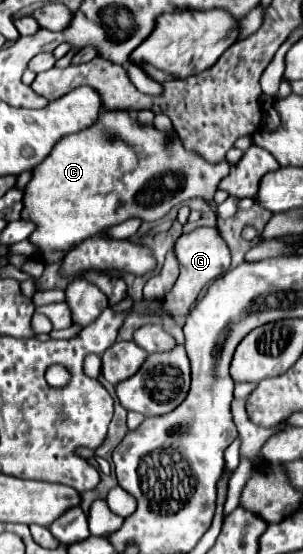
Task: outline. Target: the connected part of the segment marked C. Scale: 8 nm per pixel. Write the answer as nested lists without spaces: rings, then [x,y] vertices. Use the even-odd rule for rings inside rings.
[[[105,111],[91,127],[87,127],[87,131],[79,131],[77,135],[67,135],[65,139],[61,139],[61,141],[53,147],[51,155],[49,155],[43,163],[39,163],[39,167],[33,169],[33,179],[31,179],[29,185],[25,187],[25,197],[23,197],[25,207],[23,207],[23,213],[21,213],[21,215],[23,215],[23,219],[37,223],[35,233],[29,237],[31,243],[35,243],[35,245],[41,247],[41,253],[39,253],[37,257],[43,255],[43,261],[45,261],[45,263],[55,263],[55,261],[63,259],[65,253],[67,253],[73,245],[79,245],[81,241],[85,241],[87,237],[97,235],[99,231],[105,231],[105,229],[109,229],[109,227],[113,227],[113,225],[119,225],[119,223],[123,223],[123,221],[127,221],[127,219],[131,219],[131,217],[141,219],[143,223],[157,221],[157,219],[161,219],[163,215],[167,215],[175,205],[179,205],[179,203],[183,203],[183,201],[189,201],[189,199],[193,199],[193,197],[205,199],[205,201],[209,203],[211,211],[213,211],[215,217],[217,217],[217,203],[213,201],[213,195],[215,195],[215,191],[217,191],[219,181],[229,175],[229,167],[231,167],[231,165],[227,163],[226,159],[219,161],[219,163],[207,163],[207,161],[205,161],[201,155],[197,155],[195,151],[185,149],[183,143],[181,143],[181,139],[179,139],[177,135],[173,137],[173,141],[167,141],[167,133],[155,129],[153,125],[147,127],[147,125],[137,123],[137,119],[133,119],[127,111]]]

